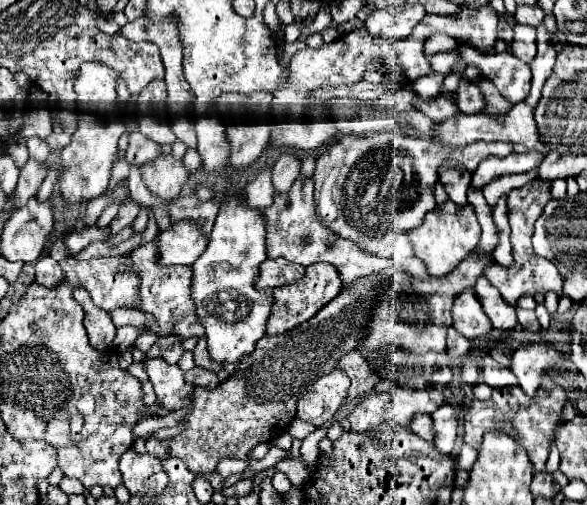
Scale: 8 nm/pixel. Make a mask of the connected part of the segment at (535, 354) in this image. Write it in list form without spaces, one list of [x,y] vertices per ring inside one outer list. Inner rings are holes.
[[[522,345],[510,357],[510,371],[518,377],[518,387],[532,397],[540,385],[546,365],[558,363],[564,359],[564,353],[552,345]]]

